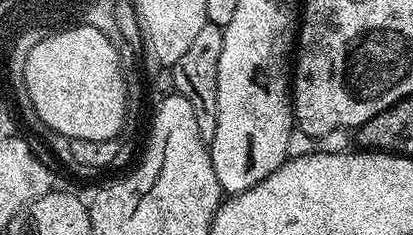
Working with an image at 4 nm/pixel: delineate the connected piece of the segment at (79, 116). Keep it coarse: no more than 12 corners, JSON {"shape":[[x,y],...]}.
{"shape":[[76,26],[26,57],[53,135],[110,140],[130,109],[114,44]]}

